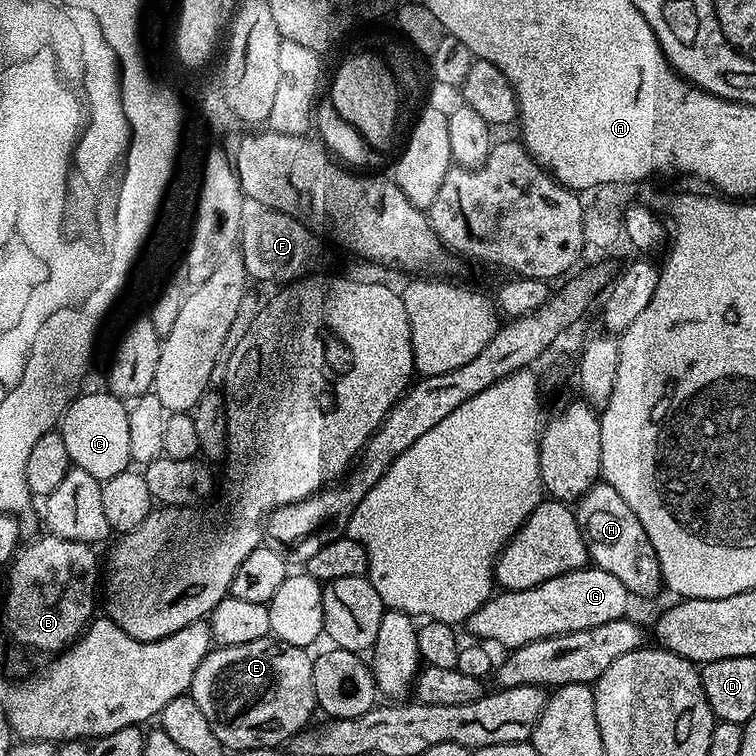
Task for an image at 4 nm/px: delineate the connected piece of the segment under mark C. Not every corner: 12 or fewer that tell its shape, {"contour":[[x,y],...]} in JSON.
{"contour":[[77,395],[58,430],[73,465],[103,482],[133,463],[126,403]]}

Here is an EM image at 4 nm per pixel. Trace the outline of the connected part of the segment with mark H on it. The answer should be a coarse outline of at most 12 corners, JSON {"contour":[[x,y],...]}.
{"contour":[[598,482],[575,505],[595,567],[633,597],[661,591],[638,514]]}

